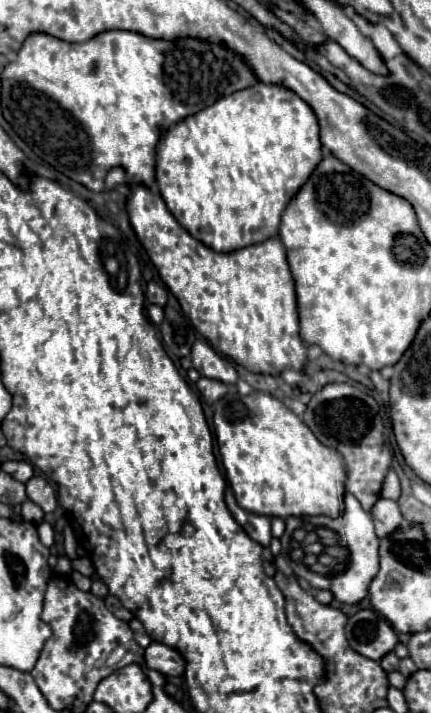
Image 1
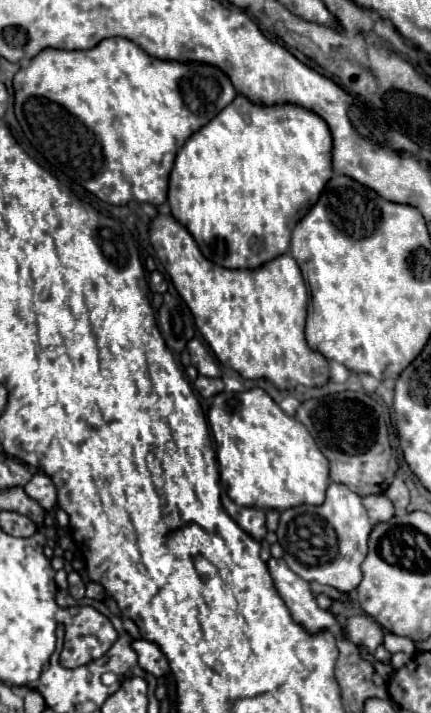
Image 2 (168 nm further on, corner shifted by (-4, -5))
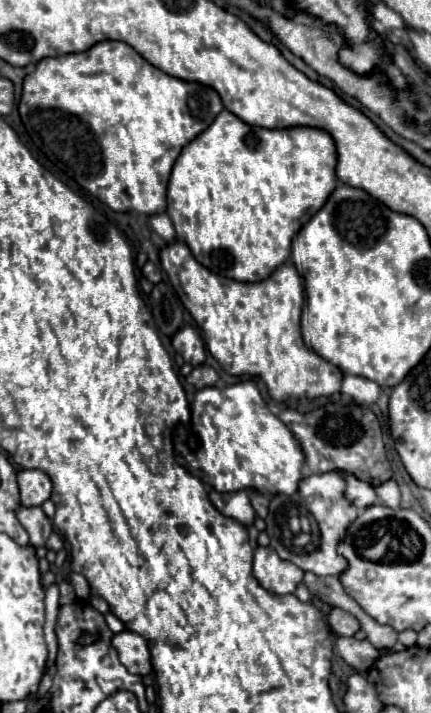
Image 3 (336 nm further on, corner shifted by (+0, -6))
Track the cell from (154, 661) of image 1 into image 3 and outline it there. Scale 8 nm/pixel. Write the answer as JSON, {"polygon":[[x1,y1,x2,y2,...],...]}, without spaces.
{"polygon":[[124,630,120,634,114,634,112,638,114,648,118,650,120,662,126,666,126,670,130,674,138,674,144,676,152,670,152,662,150,662,150,650,148,644,142,636,138,636,136,632]]}

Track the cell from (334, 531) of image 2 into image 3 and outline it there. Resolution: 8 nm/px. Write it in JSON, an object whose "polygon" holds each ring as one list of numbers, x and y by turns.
{"polygon":[[324,472,302,478,298,492,292,496,272,496,266,516,266,532,270,536,270,546,282,560,290,560,304,572,314,572,316,576,338,576,346,570,348,564,336,552,336,546,358,516,358,510,346,500,344,488,346,484,338,472]]}

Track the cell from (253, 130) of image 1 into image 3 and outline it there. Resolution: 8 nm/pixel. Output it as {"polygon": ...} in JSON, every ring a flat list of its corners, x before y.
{"polygon":[[222,110,216,120,196,138,192,140,178,156,178,160,174,162,172,168,172,176,168,182,168,216,176,228,176,236,180,242,184,242,194,258,208,268,210,272,224,276,224,278,232,278,238,282,262,282,266,280,278,266,282,266,288,258,290,258,290,244,292,238,298,234,298,230,326,204,328,196,332,194,332,190,336,188,336,146,334,140,328,132,318,130,318,128,282,128,282,130,266,130,266,128,256,128,256,126,248,126,244,124,240,118,236,118,232,112]]}

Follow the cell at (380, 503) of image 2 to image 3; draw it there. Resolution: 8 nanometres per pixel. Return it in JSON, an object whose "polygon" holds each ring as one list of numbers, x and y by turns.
{"polygon":[[342,472,342,478,344,478,344,482,346,482,346,496,352,500,352,504,354,504,358,510,364,510,364,508,368,508,368,506,372,506,372,504,378,504,374,486,366,484,364,480,358,480,354,474]]}

